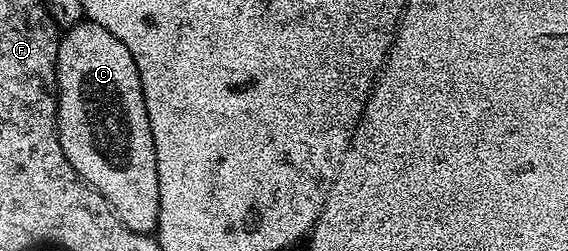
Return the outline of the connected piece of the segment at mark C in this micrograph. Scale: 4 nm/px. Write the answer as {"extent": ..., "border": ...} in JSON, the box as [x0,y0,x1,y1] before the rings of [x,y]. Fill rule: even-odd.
{"extent":[56,20,158,234],"border":[[[80,20],[63,30],[56,56],[56,134],[62,155],[91,189],[112,206],[120,222],[135,233],[151,234],[156,228],[158,199],[158,163],[154,151],[154,135],[146,115],[146,99],[142,95],[142,79],[134,63],[134,55],[126,46],[98,23]]]}

